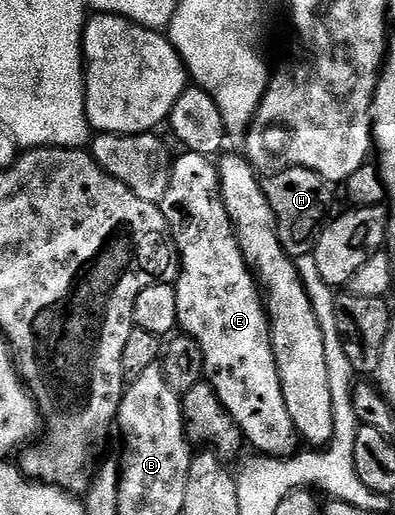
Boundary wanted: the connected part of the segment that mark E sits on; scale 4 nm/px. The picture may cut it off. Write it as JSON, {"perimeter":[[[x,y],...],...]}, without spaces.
{"perimeter":[[[184,150],[183,155],[174,156],[171,176],[165,189],[165,197],[158,203],[175,238],[175,249],[179,252],[179,278],[173,286],[177,293],[178,330],[193,337],[201,345],[203,378],[217,393],[221,405],[233,417],[241,429],[244,440],[256,447],[263,457],[286,459],[296,454],[301,440],[285,409],[285,397],[281,393],[281,377],[277,373],[277,361],[273,357],[271,344],[271,322],[267,320],[265,300],[256,280],[255,272],[247,266],[241,253],[241,245],[235,236],[229,213],[223,204],[219,188],[219,168],[208,156]]]}

